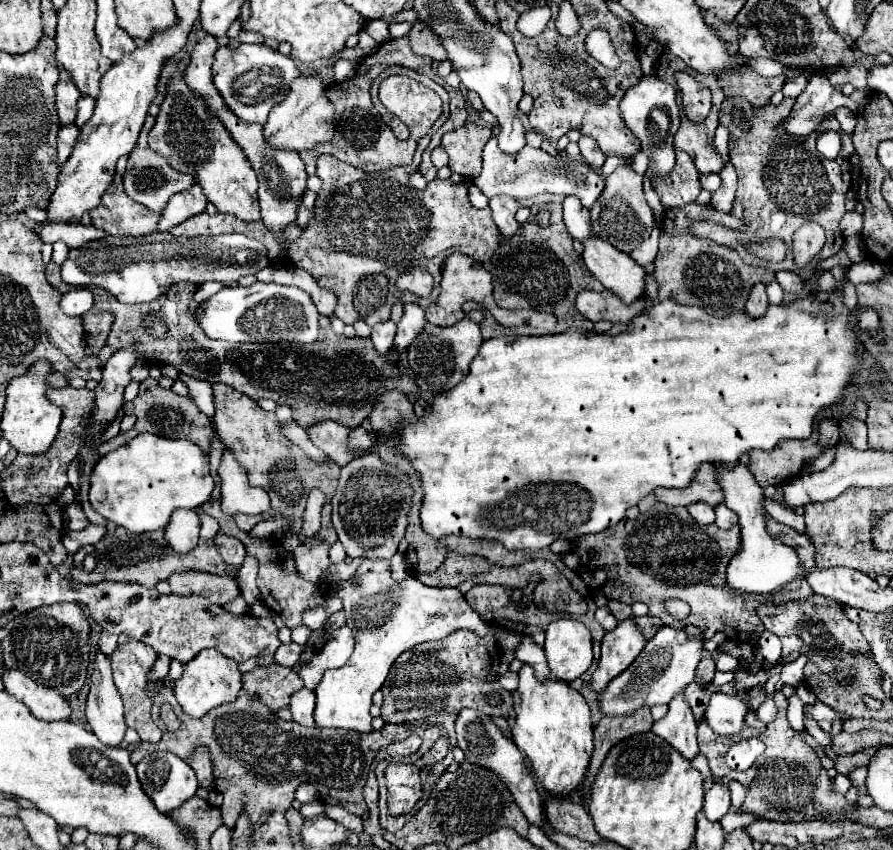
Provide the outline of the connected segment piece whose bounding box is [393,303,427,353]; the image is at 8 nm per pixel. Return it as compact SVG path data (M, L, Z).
M409 303L405 305L405 313L403 313L403 319L399 321L397 325L397 335L395 335L395 345L393 349L395 351L405 351L415 339L417 335L421 333L421 329L425 327L427 319L425 319L425 311L415 305L415 303Z

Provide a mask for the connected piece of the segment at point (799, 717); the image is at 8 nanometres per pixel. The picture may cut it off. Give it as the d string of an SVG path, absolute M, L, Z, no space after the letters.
M796 693L789 699L789 707L787 707L787 719L791 723L791 727L795 731L803 731L803 703L799 701Z

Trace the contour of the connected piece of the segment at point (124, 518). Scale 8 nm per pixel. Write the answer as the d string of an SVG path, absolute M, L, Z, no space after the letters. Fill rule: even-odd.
M141 433L95 463L89 503L107 521L131 533L145 533L163 529L175 509L199 507L211 497L211 491L213 479L209 475L209 459L195 443Z

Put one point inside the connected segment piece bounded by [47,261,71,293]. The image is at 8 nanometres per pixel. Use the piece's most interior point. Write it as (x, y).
(53, 277)

